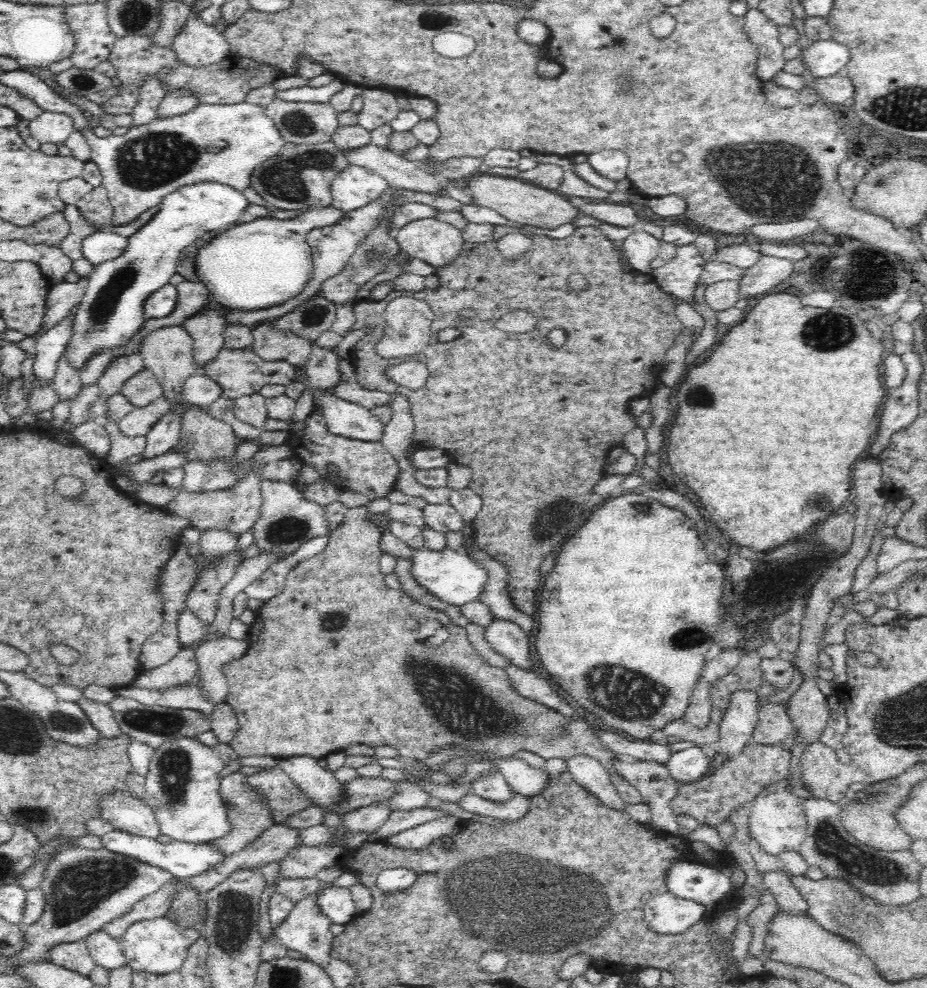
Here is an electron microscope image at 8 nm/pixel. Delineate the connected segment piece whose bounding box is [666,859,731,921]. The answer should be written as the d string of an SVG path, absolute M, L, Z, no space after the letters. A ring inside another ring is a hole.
M678 860L672 864L666 882L667 892L704 904L704 921L711 921L719 902L730 892L730 880L726 874L704 862Z

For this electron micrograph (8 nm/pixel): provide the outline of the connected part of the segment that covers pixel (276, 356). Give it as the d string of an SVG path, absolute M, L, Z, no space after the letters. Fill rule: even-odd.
M274 324L257 325L252 330L252 350L268 361L286 361L294 366L304 366L311 355L312 344L290 331L276 329Z

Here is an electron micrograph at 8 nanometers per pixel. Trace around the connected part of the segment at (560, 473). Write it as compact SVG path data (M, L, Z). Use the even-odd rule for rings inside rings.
M496 225L493 234L494 240L491 242L484 242L477 246L472 246L470 242L465 242L462 250L460 250L460 254L455 257L451 264L437 269L436 274L440 282L438 289L428 289L426 287L421 292L410 293L410 296L413 298L421 299L428 303L431 311L434 313L429 345L422 352L410 357L411 360L420 361L428 365L429 376L424 387L421 387L420 390L411 390L392 381L390 377L386 377L386 368L390 368L392 363L402 362L406 359L387 360L382 358L375 349L377 342L385 336L385 308L388 307L388 304L392 300L404 296L406 291L397 293L391 291L381 302L372 302L366 299L356 301L354 314L357 320L354 328L363 330L367 327L372 327L372 332L365 334L357 342L355 348L352 350L351 359L354 365L356 380L363 388L367 390L382 390L390 395L402 394L411 403L410 412L414 417L415 427L411 438L412 446L408 450L408 457L409 452L414 447L417 447L417 450L422 450L422 448L439 448L454 462L471 468L472 476L469 487L482 499L480 512L478 512L474 520L471 520L475 542L492 558L495 558L496 562L502 563L507 568L509 574L507 591L516 608L528 616L534 616L539 599L538 593L544 581L543 575L540 574L540 566L542 566L544 558L550 556L558 544L565 543L570 534L574 534L578 530L580 516L585 514L583 508L586 505L592 506L592 504L597 504L599 506L606 500L606 498L593 492L594 486L605 476L601 467L606 465L606 458L612 450L613 444L616 441L621 442L624 436L637 425L635 416L628 413L628 404L634 399L638 399L638 396L644 396L644 392L648 392L648 394L652 392L652 389L648 388L644 388L644 390L642 388L640 390L638 388L632 390L630 388L630 380L632 380L632 386L636 386L638 380L644 380L644 378L648 380L650 372L656 370L658 373L666 352L668 352L671 346L674 346L674 343L678 340L678 336L682 334L684 327L675 313L675 307L678 306L678 299L668 293L664 293L652 276L640 273L640 271L635 270L632 266L628 269L622 263L622 256L625 255L622 252L622 248L616 248L613 241L606 238L599 228L595 226L577 227L571 236L564 239L554 239L549 236L534 234L532 236L533 245L525 254L522 254L518 259L508 259L499 252L496 244L499 238L514 232L517 232L517 230L512 228L512 226ZM572 274L582 274L588 280L589 290L582 293L574 293L568 287L568 278ZM466 308L475 310L476 317L468 320L460 319L460 310ZM516 309L532 312L539 319L535 330L526 332L525 334L509 334L495 327L495 324L502 316L506 316L506 314L510 314L509 312ZM446 328L458 329L462 333L460 334L460 338L456 338L456 340L450 342L440 342L439 332ZM554 329L562 329L567 333L567 341L561 347L555 347L548 339L548 335Z

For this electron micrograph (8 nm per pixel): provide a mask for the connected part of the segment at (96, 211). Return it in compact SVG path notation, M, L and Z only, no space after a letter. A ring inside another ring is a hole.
M102 186L93 189L78 200L76 207L80 209L80 215L98 228L110 225L113 217L113 206L109 201L107 190Z

